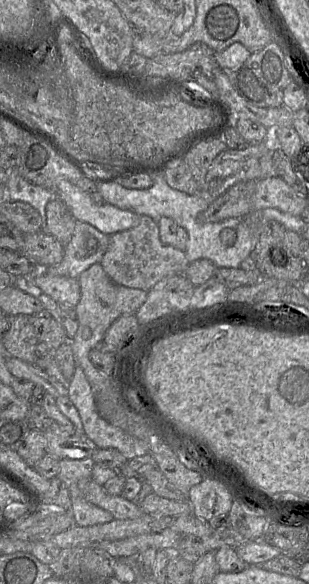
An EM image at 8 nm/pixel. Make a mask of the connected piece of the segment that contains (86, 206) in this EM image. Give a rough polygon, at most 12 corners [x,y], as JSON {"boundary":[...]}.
{"boundary":[[67,180],[56,197],[76,221],[106,235],[139,223],[136,213],[102,202]]}

